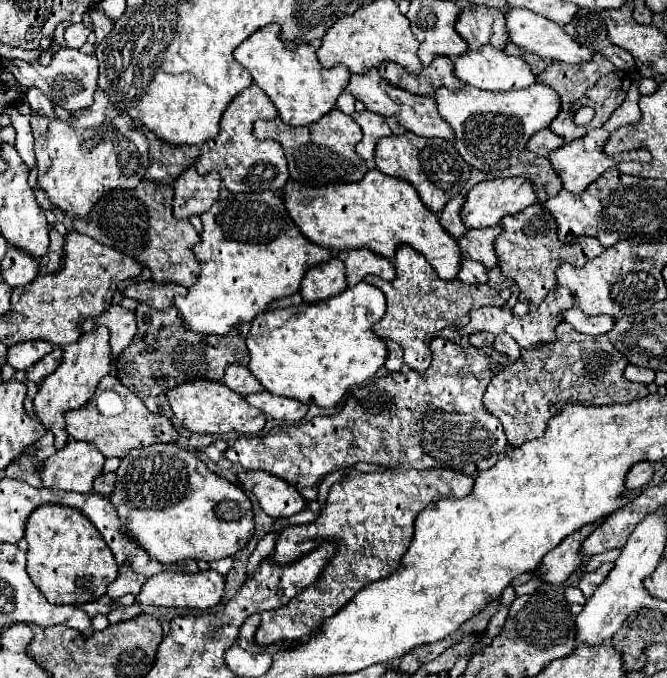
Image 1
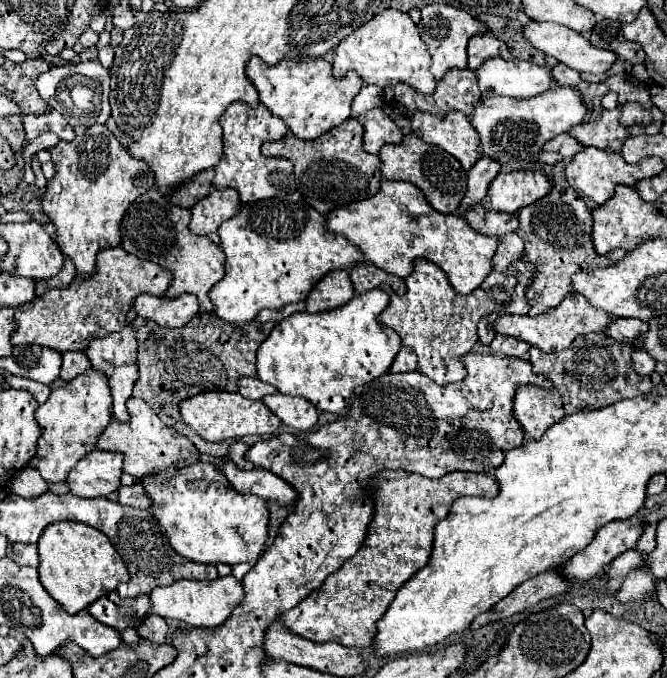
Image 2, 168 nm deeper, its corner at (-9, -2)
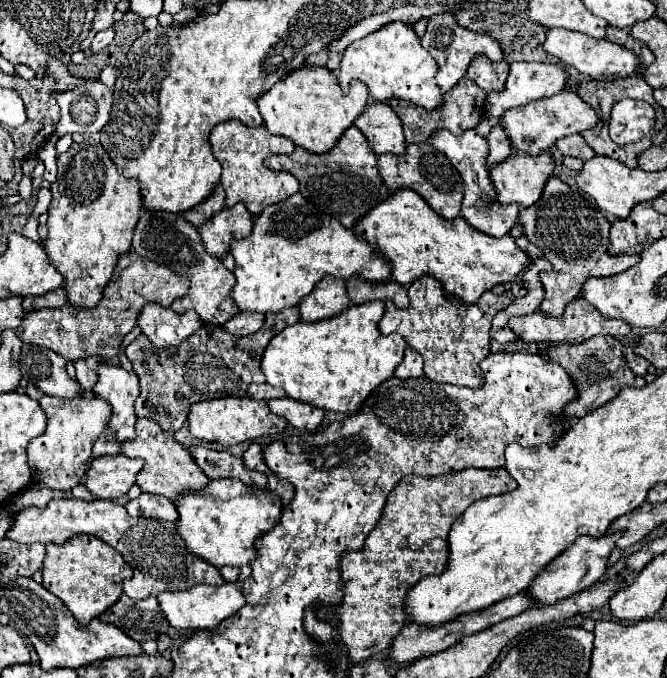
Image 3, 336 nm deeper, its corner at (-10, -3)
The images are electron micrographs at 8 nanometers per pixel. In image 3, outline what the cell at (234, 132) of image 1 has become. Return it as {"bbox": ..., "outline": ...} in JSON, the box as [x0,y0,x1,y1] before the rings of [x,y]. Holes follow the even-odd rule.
{"bbox":[211,119,299,215],"outline":[[[237,119],[223,121],[215,125],[211,131],[211,147],[223,167],[221,185],[225,189],[227,207],[233,207],[235,203],[241,201],[245,203],[251,215],[259,215],[267,205],[279,203],[299,191],[299,183],[289,171],[271,171],[263,165],[267,155],[291,153],[295,149],[295,143],[291,139],[285,139],[283,135],[269,135],[265,125],[247,127],[245,123],[239,123]]]}

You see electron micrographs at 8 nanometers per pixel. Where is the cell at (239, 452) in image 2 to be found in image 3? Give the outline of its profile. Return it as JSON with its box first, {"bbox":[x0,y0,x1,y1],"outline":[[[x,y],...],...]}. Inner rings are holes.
{"bbox":[243,443,267,473],"outline":[[[251,443],[247,447],[247,451],[243,453],[243,463],[247,469],[255,469],[255,471],[261,471],[261,473],[267,473],[267,465],[263,461],[263,455],[261,455],[261,445],[257,443]]]}

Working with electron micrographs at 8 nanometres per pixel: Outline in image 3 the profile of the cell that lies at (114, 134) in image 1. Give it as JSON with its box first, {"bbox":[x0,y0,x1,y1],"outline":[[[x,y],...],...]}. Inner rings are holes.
{"bbox":[43,139,143,307],"outline":[[[87,139],[83,143],[73,143],[67,153],[59,155],[57,167],[59,167],[59,177],[55,183],[51,183],[53,201],[49,205],[49,219],[47,219],[49,235],[43,247],[51,263],[65,277],[65,289],[67,289],[69,303],[77,307],[95,307],[99,299],[103,297],[103,289],[107,281],[111,279],[117,257],[131,249],[133,229],[139,219],[139,211],[143,203],[139,183],[135,183],[135,179],[127,179],[119,175],[105,147],[93,145]]]}

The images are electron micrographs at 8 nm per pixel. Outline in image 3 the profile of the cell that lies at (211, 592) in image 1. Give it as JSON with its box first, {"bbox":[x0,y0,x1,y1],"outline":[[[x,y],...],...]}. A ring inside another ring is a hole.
{"bbox":[157,583,245,629],"outline":[[[223,583],[223,585],[195,585],[187,591],[163,591],[157,595],[159,607],[165,613],[167,621],[177,629],[215,629],[223,619],[235,615],[243,605],[245,597],[241,589],[235,583]]]}

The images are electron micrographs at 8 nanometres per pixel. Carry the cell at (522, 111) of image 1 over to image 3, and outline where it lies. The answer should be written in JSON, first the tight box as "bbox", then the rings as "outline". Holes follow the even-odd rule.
{"bbox":[501,89,597,157],"outline":[[[563,89],[559,95],[553,95],[553,97],[547,97],[547,99],[539,99],[535,103],[529,103],[529,105],[523,105],[523,107],[515,107],[515,109],[509,109],[501,115],[501,123],[503,123],[503,129],[507,131],[507,137],[511,139],[511,153],[527,153],[531,157],[543,153],[545,149],[553,147],[553,143],[561,137],[567,137],[567,135],[575,135],[575,133],[581,133],[589,127],[595,127],[597,123],[597,115],[595,111],[571,89]]]}

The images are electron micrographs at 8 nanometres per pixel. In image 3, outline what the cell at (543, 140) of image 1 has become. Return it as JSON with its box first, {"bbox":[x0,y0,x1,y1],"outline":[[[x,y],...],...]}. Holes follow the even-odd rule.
{"bbox":[555,135,595,161],"outline":[[[569,135],[559,139],[559,143],[555,143],[555,147],[563,153],[563,155],[571,155],[577,157],[581,161],[587,161],[595,155],[595,151],[585,143],[585,139],[581,135]]]}

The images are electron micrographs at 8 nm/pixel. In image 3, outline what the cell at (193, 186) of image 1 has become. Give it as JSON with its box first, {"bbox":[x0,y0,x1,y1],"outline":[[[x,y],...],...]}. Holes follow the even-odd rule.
{"bbox":[199,203,251,257],"outline":[[[237,203],[235,207],[225,207],[219,211],[219,215],[213,215],[209,221],[205,221],[199,227],[203,245],[207,253],[221,257],[225,251],[229,251],[231,235],[237,239],[251,233],[251,213],[243,207],[243,203]]]}

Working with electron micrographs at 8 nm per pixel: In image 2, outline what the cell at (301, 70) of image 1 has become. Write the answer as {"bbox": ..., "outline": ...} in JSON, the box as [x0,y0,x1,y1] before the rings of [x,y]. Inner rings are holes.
{"bbox":[246,58,362,140],"outline":[[[252,58],[246,66],[246,76],[258,90],[260,102],[284,124],[290,132],[302,140],[314,140],[352,116],[352,100],[362,88],[362,78],[348,72],[344,78],[336,80],[332,76],[332,64],[324,58],[308,58],[304,62],[280,62],[268,68],[260,58]]]}

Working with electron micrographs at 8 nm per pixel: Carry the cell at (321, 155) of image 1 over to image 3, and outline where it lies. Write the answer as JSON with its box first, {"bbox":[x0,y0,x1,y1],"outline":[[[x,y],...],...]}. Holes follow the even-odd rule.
{"bbox":[265,125,389,227],"outline":[[[351,125],[343,137],[323,155],[315,155],[303,147],[295,147],[291,155],[271,155],[265,159],[265,167],[275,171],[289,171],[299,181],[299,193],[317,205],[323,213],[335,217],[343,227],[353,227],[353,223],[371,211],[375,205],[389,197],[389,189],[385,187],[379,171],[377,171],[377,155],[369,147],[365,135]]]}

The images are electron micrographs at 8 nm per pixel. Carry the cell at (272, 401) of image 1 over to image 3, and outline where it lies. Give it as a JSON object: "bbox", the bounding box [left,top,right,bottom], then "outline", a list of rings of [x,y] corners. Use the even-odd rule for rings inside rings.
{"bbox":[267,397,325,431],"outline":[[[289,397],[271,399],[271,401],[267,401],[267,405],[275,415],[285,417],[293,427],[309,429],[309,431],[313,431],[321,425],[323,413],[325,413],[325,411],[321,411],[309,403],[301,403],[301,401],[289,399]]]}

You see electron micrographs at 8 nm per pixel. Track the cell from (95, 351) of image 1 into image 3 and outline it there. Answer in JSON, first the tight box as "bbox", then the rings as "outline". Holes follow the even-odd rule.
{"bbox":[27,393,111,491],"outline":[[[81,393],[75,399],[59,399],[43,395],[39,399],[39,405],[47,415],[47,429],[27,447],[31,475],[49,489],[71,491],[75,485],[83,481],[87,463],[91,459],[93,443],[101,435],[103,427],[107,427],[107,419],[111,417],[111,405],[87,393]]]}

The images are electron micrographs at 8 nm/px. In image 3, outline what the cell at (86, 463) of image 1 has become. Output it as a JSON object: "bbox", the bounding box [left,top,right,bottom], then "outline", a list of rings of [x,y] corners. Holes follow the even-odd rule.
{"bbox":[83,455,141,499],"outline":[[[103,455],[91,461],[85,473],[83,485],[97,499],[117,499],[125,495],[135,483],[135,475],[141,471],[141,459],[129,459],[125,455]]]}

